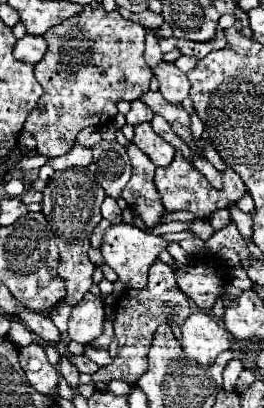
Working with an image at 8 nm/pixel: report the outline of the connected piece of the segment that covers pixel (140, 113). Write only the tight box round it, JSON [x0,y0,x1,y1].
[127,100,153,126]

